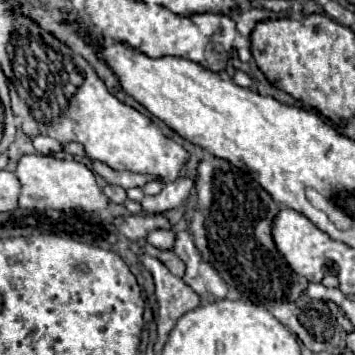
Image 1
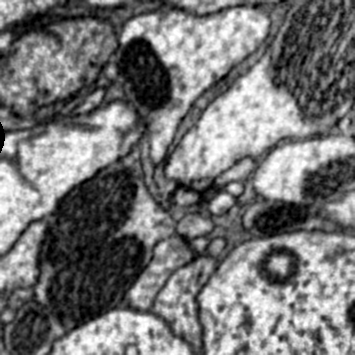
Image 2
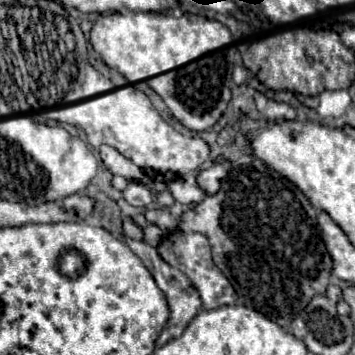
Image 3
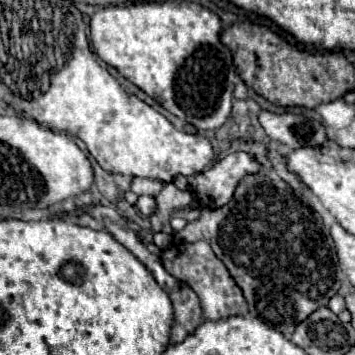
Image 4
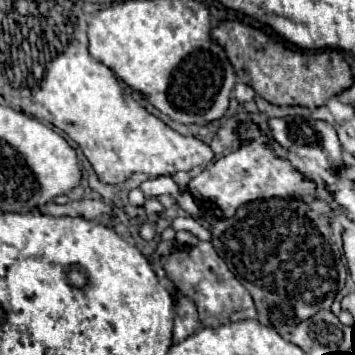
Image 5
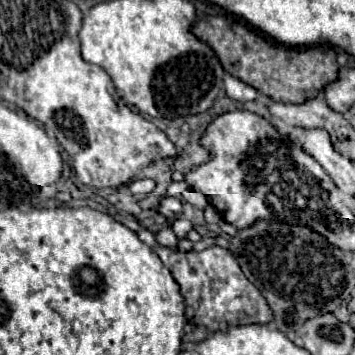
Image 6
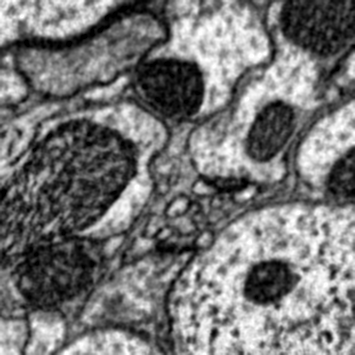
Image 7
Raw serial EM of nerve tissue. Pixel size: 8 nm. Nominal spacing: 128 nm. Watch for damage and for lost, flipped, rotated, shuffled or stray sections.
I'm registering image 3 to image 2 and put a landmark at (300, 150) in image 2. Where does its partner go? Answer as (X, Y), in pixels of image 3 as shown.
(51, 140)

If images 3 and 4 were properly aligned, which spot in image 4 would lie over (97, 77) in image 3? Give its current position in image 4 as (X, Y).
(94, 67)

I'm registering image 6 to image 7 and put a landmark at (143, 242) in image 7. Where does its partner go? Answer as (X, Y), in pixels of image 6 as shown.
(218, 243)

